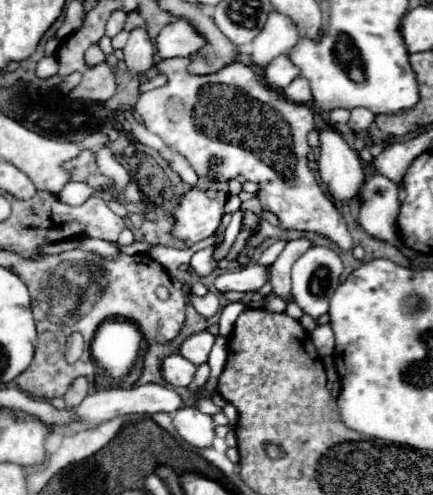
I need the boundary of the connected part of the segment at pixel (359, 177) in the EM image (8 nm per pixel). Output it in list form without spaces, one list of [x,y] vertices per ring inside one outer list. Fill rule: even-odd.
[[[333,128],[321,130],[319,138],[321,156],[317,166],[321,182],[327,186],[337,204],[349,204],[351,200],[357,200],[357,188],[361,188],[361,184],[367,180],[359,154]]]

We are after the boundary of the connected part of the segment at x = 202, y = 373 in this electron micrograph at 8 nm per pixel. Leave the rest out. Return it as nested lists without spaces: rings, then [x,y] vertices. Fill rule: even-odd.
[[[201,364],[201,366],[197,368],[195,380],[189,384],[189,390],[191,390],[193,394],[197,394],[197,390],[207,382],[207,378],[209,378],[209,364]]]

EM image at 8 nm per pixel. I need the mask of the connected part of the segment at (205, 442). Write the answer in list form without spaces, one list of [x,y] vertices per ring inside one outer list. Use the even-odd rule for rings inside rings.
[[[195,406],[177,410],[173,414],[173,426],[179,432],[179,436],[195,448],[207,448],[213,444],[213,420],[211,416],[199,412]]]

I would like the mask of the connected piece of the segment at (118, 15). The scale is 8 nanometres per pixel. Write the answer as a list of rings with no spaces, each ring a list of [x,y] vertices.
[[[122,10],[113,12],[109,21],[107,22],[105,35],[109,36],[109,38],[113,38],[115,34],[119,34],[119,32],[121,32],[121,30],[124,28],[126,18],[127,13]]]

